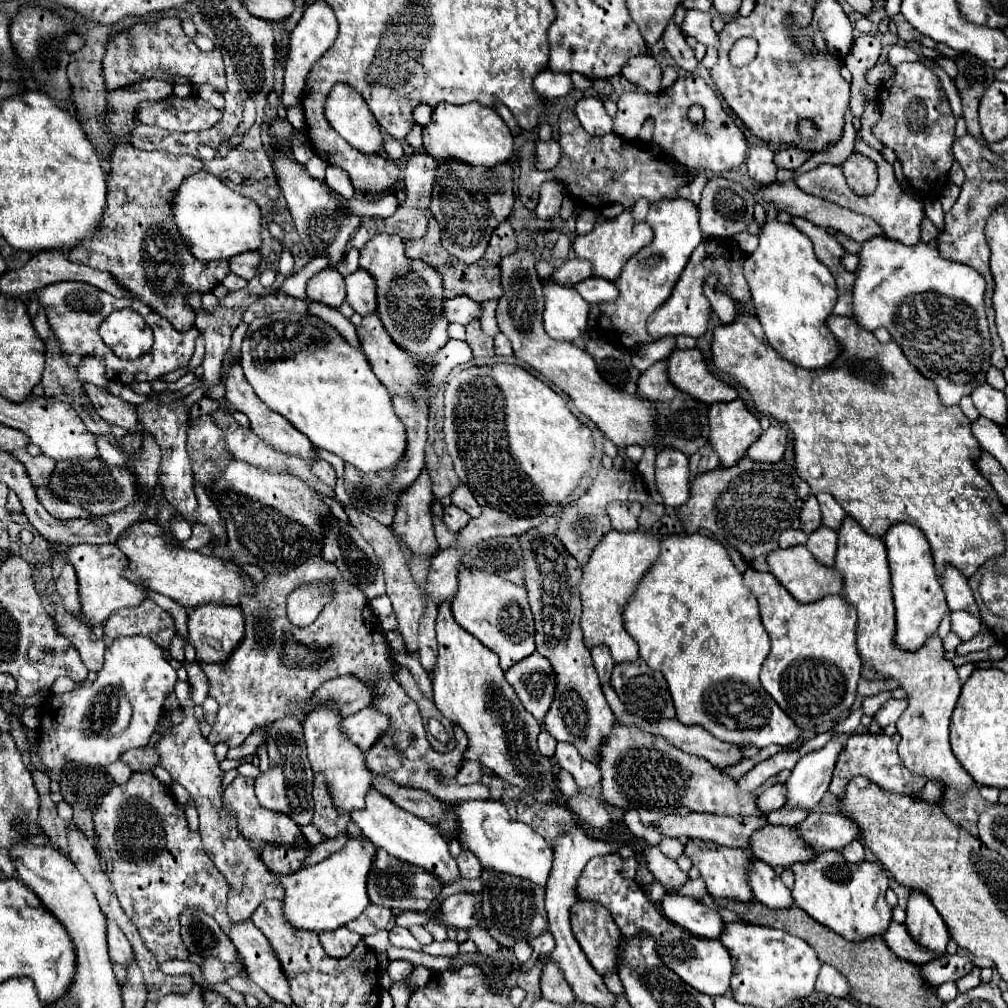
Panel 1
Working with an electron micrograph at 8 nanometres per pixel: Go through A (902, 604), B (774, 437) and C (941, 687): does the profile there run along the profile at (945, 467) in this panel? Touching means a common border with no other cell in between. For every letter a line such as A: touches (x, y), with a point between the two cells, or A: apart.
A: touches (925, 537)
B: touches (782, 425)
C: touches (863, 527)

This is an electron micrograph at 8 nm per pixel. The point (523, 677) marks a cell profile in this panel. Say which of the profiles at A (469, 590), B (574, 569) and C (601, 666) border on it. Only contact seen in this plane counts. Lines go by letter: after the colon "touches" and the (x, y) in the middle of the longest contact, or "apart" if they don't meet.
A: touches (520, 659)
B: touches (555, 681)
C: apart

